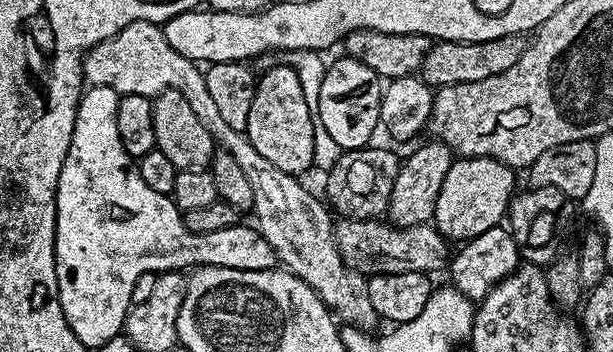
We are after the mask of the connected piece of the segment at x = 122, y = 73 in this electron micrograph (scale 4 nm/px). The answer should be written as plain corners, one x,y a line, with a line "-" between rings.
144,19
133,21
133,25
125,25
125,29
98,43
83,57
83,78
92,87
108,87
119,95
154,97
169,90
181,93
200,119
201,125
209,129
216,144
231,153
237,160
237,165
245,172
245,178
253,189
254,222
265,241
269,241
274,249
276,260
305,285
314,289
319,300
327,306
336,320
360,329
371,329
367,327
380,322
373,305
369,305
367,279
343,264
343,258
335,244
333,219
327,216
328,208
322,202
319,204
299,184
300,180
296,176
281,173
277,165
272,165
266,157
261,157
261,153
253,149
244,132
233,129
222,119
221,112
209,94
204,72
198,64
183,57
169,45
160,24

